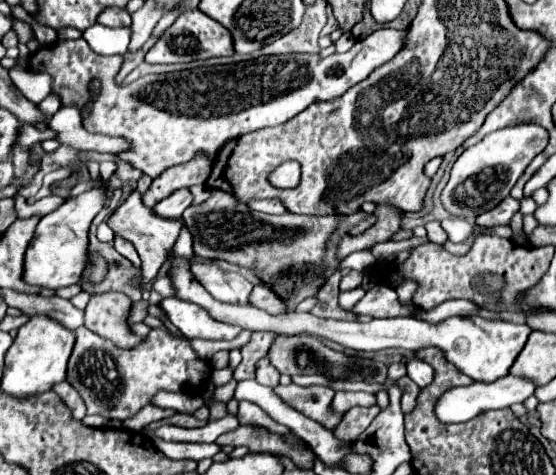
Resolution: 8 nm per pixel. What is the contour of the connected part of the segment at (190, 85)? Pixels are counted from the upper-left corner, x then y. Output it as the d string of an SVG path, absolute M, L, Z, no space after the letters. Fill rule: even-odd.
M378 29L372 35L368 35L362 41L356 41L354 47L348 53L334 53L326 59L320 59L318 55L264 55L250 59L246 63L234 63L234 65L220 65L220 67L198 67L178 73L166 73L166 75L146 75L140 77L136 83L130 85L118 85L116 73L122 67L124 55L112 55L102 57L94 53L84 39L76 41L56 41L46 55L32 53L28 59L28 67L32 73L44 73L48 71L52 75L52 93L60 97L62 105L78 107L80 113L88 109L88 115L84 115L84 129L90 133L110 135L110 137L124 137L130 141L130 149L118 153L116 157L122 161L128 161L142 173L150 175L152 179L158 177L164 169L172 165L186 163L194 157L196 151L206 151L208 155L216 155L220 147L224 147L230 139L240 137L248 131L256 131L270 125L280 125L300 111L304 111L310 103L316 101L330 101L340 97L348 87L360 83L366 79L376 67L384 65L386 61L394 59L396 53L406 43L408 29L396 31L396 29ZM100 81L98 95L90 97L90 83Z

